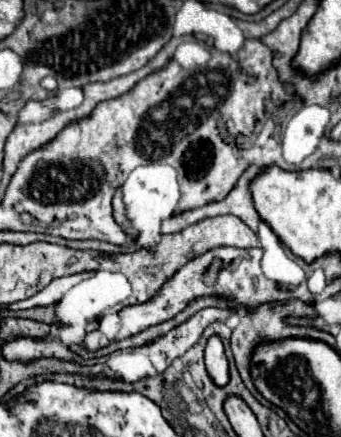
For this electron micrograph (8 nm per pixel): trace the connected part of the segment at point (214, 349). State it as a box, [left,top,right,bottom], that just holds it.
[205,335,229,387]

